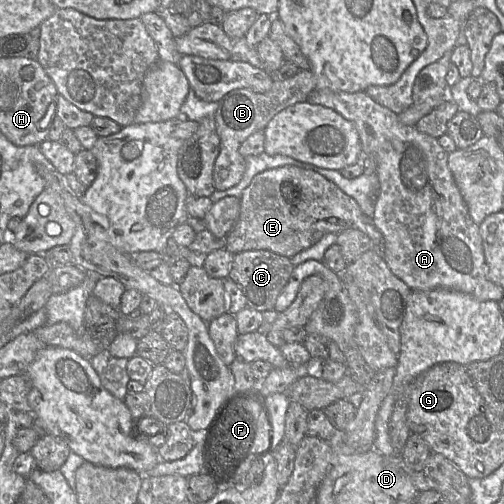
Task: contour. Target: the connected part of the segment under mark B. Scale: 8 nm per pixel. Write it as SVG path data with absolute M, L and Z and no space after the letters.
M300 69L294 76L280 79L275 78L271 89L265 93L253 92L246 88L235 89L224 96L219 101L218 108L214 115L217 134L220 138L220 152L214 165L214 187L216 190L224 191L237 185L242 179L246 170L246 158L239 153L241 144L253 133L264 131L269 121L281 110L299 102L307 101L311 91L315 89L315 79L310 69Z

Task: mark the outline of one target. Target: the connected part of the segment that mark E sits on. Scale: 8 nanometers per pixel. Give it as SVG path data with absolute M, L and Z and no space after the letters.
M286 165L257 174L245 188L238 220L225 238L225 249L232 254L268 250L290 259L316 244L324 235L339 234L351 228L366 234L373 248L382 254L381 232L353 198L316 171Z

